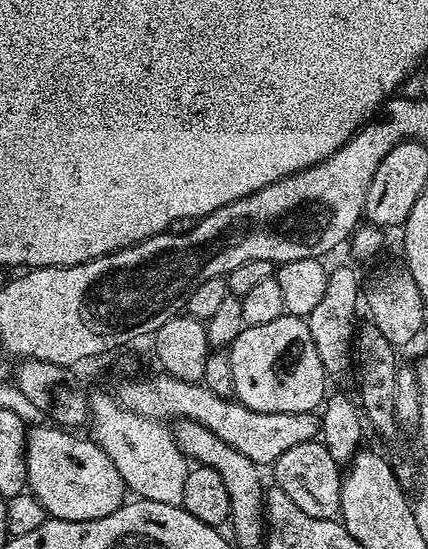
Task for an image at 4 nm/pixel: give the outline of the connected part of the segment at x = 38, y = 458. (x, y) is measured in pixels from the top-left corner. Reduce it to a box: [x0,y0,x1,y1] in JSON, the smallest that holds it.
[27,424,126,522]

